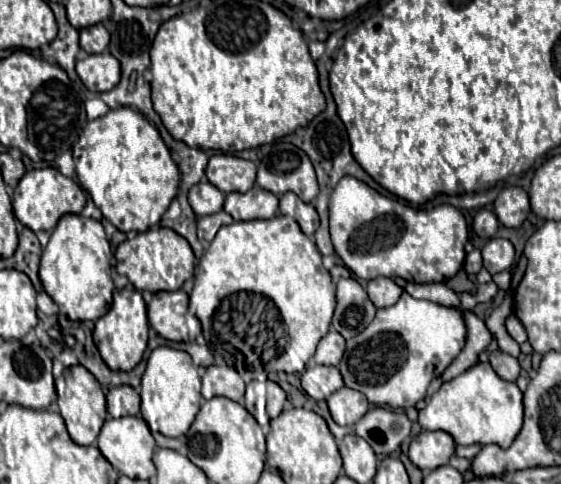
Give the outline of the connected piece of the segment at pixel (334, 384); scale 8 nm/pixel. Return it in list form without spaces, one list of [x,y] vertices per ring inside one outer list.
[[[309,366],[301,376],[301,386],[313,400],[327,400],[343,388],[343,378],[335,366]]]

